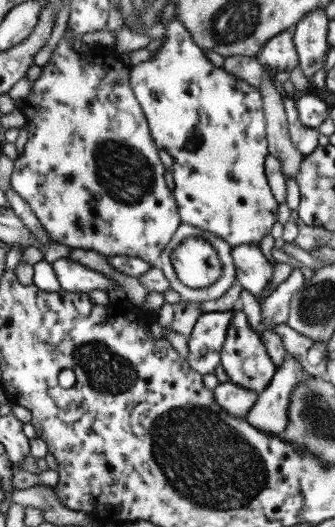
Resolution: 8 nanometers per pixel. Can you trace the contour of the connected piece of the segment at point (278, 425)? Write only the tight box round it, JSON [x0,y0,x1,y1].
[247,354,309,436]

